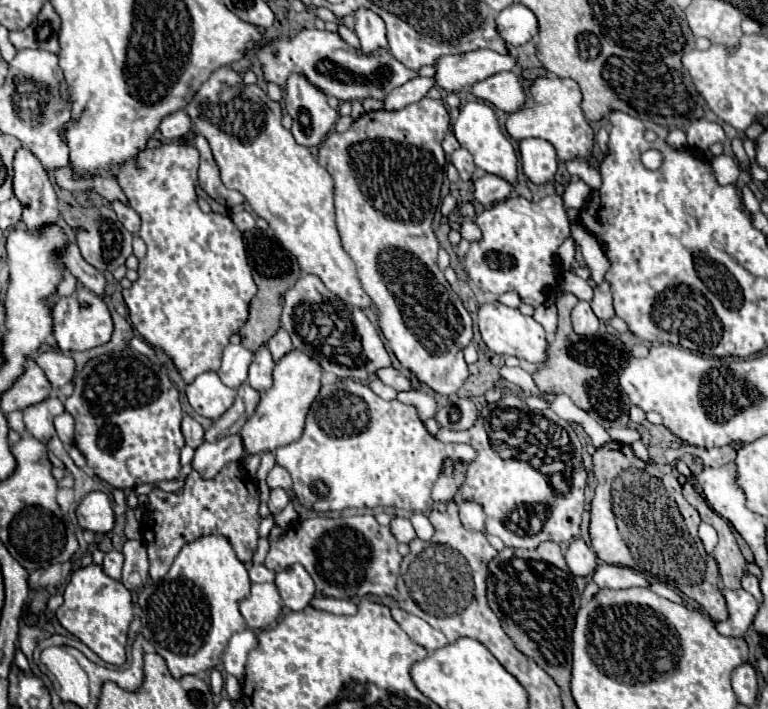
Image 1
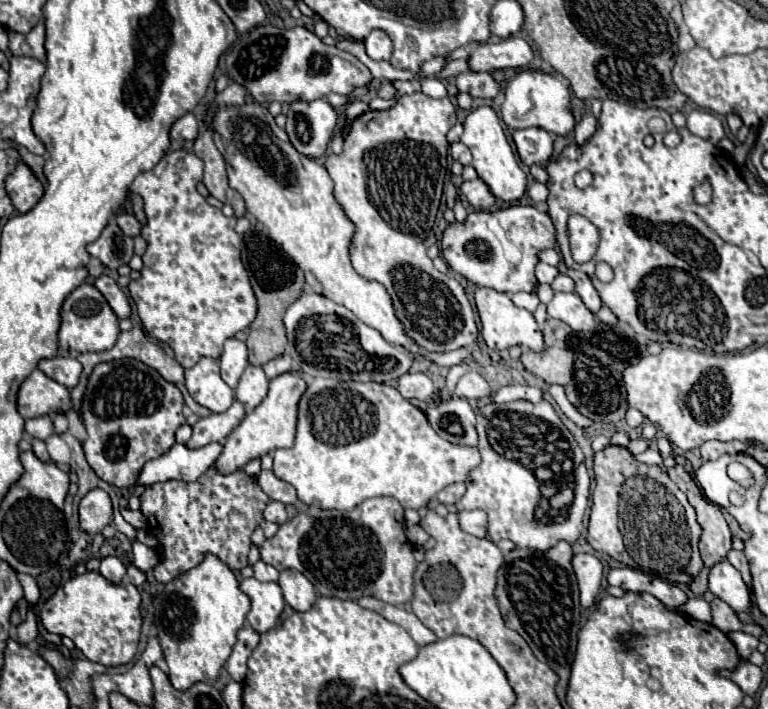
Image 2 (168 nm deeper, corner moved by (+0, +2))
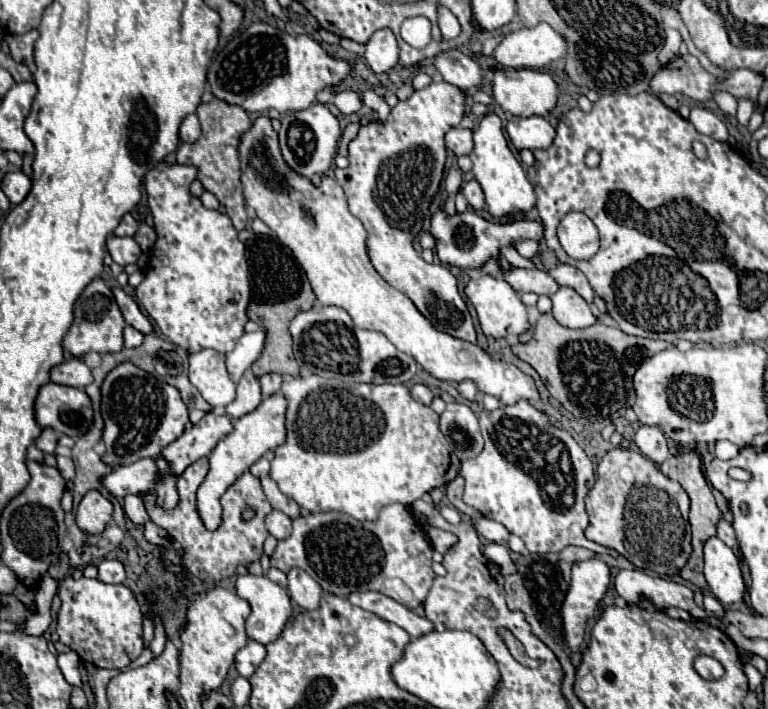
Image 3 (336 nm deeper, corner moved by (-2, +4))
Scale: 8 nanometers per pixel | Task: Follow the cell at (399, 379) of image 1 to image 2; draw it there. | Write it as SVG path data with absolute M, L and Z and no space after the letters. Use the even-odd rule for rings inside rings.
M406 372L398 378L398 392L404 398L418 398L422 402L430 402L432 394L434 394L434 384L428 376L420 374L420 372Z

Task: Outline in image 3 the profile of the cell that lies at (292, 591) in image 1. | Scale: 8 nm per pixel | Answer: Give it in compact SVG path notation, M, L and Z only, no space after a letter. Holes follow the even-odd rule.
M292 568L288 572L288 592L290 598L306 610L316 610L322 598L320 584L300 568Z

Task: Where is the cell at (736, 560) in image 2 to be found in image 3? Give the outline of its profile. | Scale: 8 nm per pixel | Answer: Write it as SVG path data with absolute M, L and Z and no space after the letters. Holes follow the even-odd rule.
M720 518L718 524L716 524L716 536L718 536L720 540L724 540L724 542L726 542L728 546L732 546L732 548L738 546L738 540L736 540L736 536L734 536L734 528L732 528L732 524L730 524L728 520L724 520L724 518Z

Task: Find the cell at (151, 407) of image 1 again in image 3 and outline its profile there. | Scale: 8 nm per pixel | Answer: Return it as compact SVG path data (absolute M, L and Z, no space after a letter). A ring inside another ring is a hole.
M124 362L116 366L102 384L102 416L104 416L104 444L106 444L106 456L116 458L122 466L132 464L140 458L156 458L164 446L174 442L186 428L188 422L188 408L180 398L180 392L174 386L168 386L154 378L152 374L136 368L130 362Z

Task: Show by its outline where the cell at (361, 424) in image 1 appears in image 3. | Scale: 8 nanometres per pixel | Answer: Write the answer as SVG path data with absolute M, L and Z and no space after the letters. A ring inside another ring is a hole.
M306 376L306 378L284 380L280 392L288 402L288 408L286 408L286 444L282 444L274 450L270 476L278 482L278 488L288 498L292 498L300 508L304 508L308 512L332 512L332 510L344 512L344 514L350 514L352 518L364 522L364 520L376 520L376 514L380 512L380 508L384 508L388 504L394 504L394 502L412 504L424 492L430 492L432 488L446 484L446 480L448 480L446 472L450 468L450 450L448 450L448 442L444 442L444 434L440 434L438 414L430 406L416 402L404 384L380 384L380 386L376 386L376 384L356 384L356 382L332 382L326 378Z

